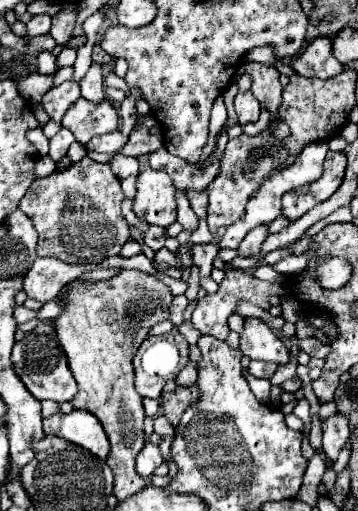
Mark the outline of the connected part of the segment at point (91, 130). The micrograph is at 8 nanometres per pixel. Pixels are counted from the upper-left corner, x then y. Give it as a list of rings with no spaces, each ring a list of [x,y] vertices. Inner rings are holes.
[[[78,99],[62,117],[62,127],[70,129],[82,145],[102,133],[112,133],[118,127],[118,113],[110,101],[94,105],[86,99]]]

